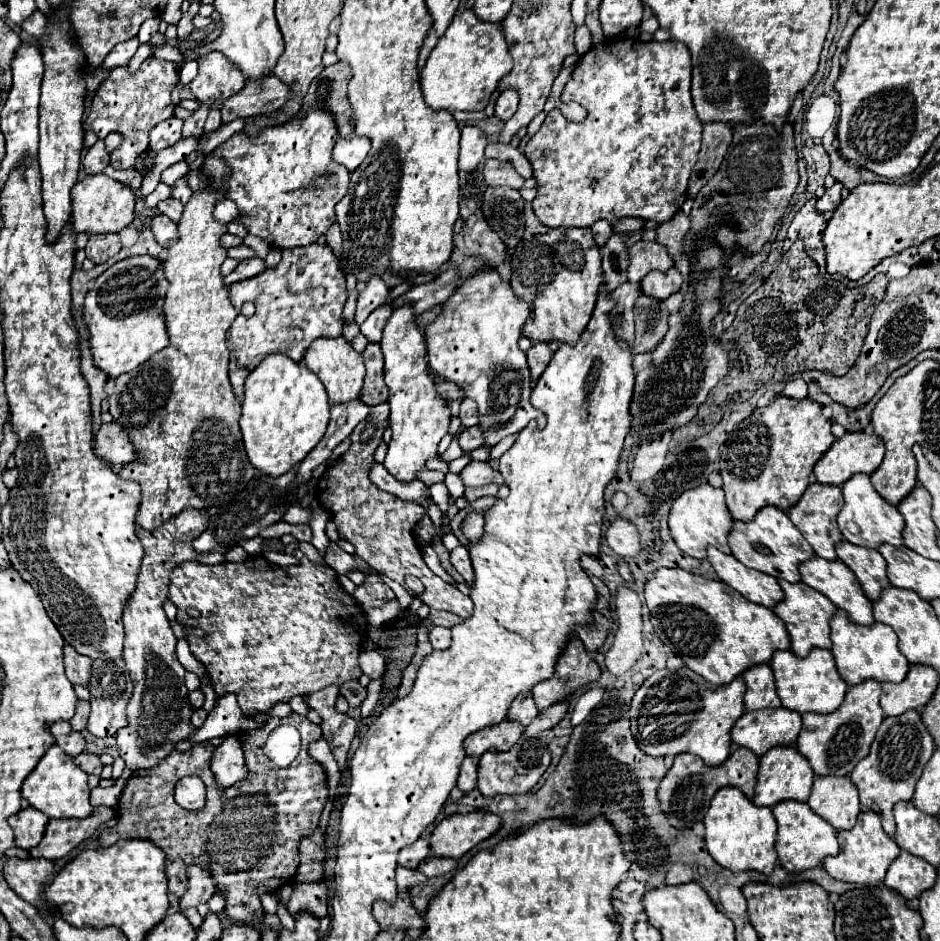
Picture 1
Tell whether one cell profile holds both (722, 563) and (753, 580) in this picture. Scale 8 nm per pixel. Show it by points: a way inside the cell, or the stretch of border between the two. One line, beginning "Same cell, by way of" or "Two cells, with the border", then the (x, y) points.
Same cell, by way of (744, 579)

